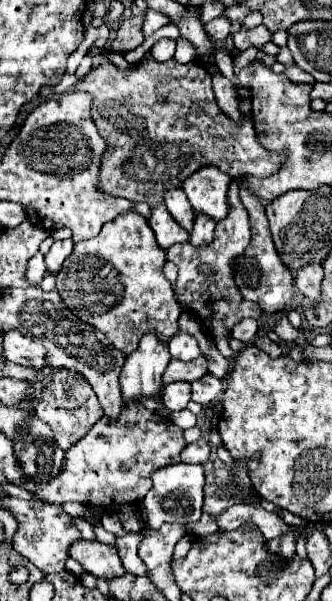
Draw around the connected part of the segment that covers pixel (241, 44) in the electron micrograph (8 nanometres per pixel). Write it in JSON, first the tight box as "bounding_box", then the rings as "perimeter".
{"bounding_box":[232,25,270,51],"perimeter":[[[258,25],[254,29],[240,29],[236,31],[236,35],[232,35],[232,41],[236,41],[236,47],[240,51],[246,51],[248,47],[262,47],[264,43],[270,41],[270,31],[266,31],[266,27]]]}

